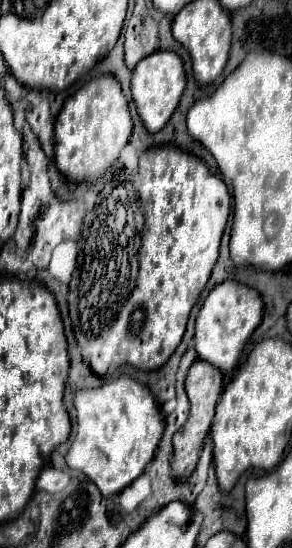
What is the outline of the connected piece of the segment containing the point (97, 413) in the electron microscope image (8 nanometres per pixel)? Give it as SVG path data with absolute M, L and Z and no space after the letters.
M119 375L101 387L77 391L73 407L77 411L77 435L65 455L69 469L85 473L103 497L119 495L151 463L165 429L149 387L129 375Z

